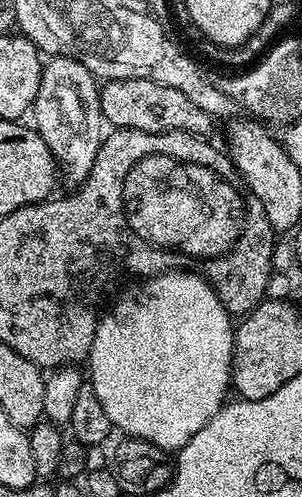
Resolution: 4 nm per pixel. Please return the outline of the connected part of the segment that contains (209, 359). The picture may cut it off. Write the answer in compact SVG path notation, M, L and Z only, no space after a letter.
M174 268L164 272L158 272L146 277L138 286L133 286L109 311L100 315L97 327L95 328L95 340L91 344L91 352L87 359L89 374L87 370L88 385L93 387L95 396L99 396L99 404L103 404L103 412L107 412L107 420L111 420L114 431L130 438L138 438L141 441L150 442L166 452L176 452L182 450L219 412L222 406L226 405L227 399L231 394L231 383L233 380L233 332L235 329L234 319L225 311L225 305L219 300L219 296L213 291L213 286L207 278L202 278L196 272L190 272L184 268Z

